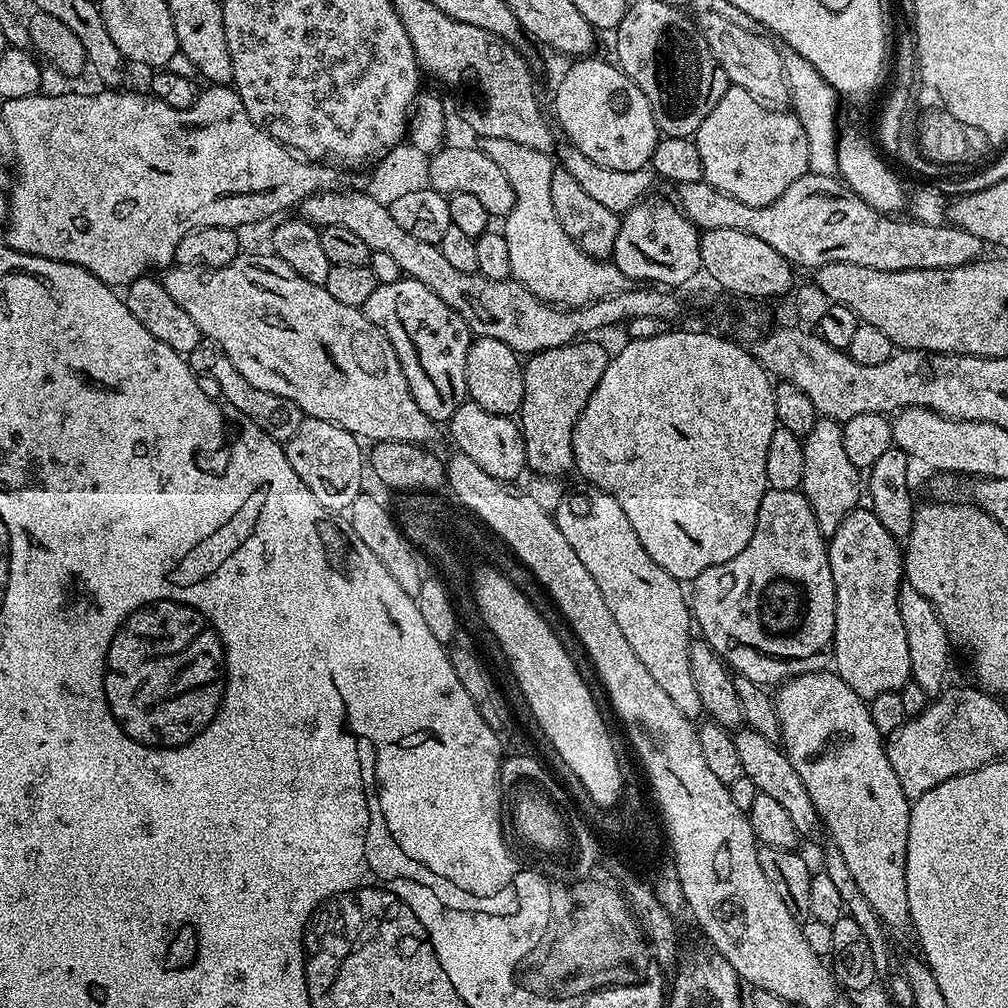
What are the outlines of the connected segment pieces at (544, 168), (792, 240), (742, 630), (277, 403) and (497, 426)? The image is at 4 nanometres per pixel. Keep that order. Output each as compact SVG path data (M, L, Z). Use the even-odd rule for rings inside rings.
M483 138L482 150L502 169L502 174L510 182L516 201L512 209L503 217L502 231L506 238L506 247L510 249L511 279L517 280L526 290L530 290L538 299L547 304L555 304L565 308L580 308L584 304L593 304L595 300L610 298L619 292L625 292L630 286L626 274L618 270L618 266L595 256L588 256L576 244L575 240L562 230L562 222L554 214L554 202L550 202L550 178L554 160L547 152L530 150L530 146L520 146L518 142L510 142L506 138Z
M809 171L802 178L798 178L798 182L786 186L786 194L782 194L782 198L778 198L766 206L758 206L757 208L738 202L738 198L730 198L730 194L722 194L722 190L710 186L705 180L686 182L685 184L679 185L679 187L675 189L675 192L675 203L678 205L680 211L683 212L685 218L687 218L690 223L695 224L697 228L704 232L709 232L710 230L742 230L746 234L754 234L754 238L762 238L762 242L766 242L766 246L774 246L774 250L778 250L778 254L782 254L782 258L786 258L788 263L797 269L809 268L809 270L815 270L826 266L830 262L854 262L854 266L870 266L870 270L886 270L887 272L910 270L911 268L953 268L954 266L962 266L963 264L973 264L975 260L981 259L983 252L980 251L985 251L986 248L984 241L974 238L974 234L970 234L970 230L962 230L948 222L942 226L926 226L922 222L911 218L896 220L900 218L893 218L891 215L879 212L876 208L870 207L862 197L854 196L850 189L841 183L836 176L823 176L822 174L814 174Z
M769 488L768 493L762 498L762 506L758 506L758 522L750 542L746 542L746 550L742 550L742 554L734 554L730 562L722 562L718 566L710 566L710 570L702 570L702 574L698 574L698 578L691 581L690 612L702 639L728 663L728 667L735 675L750 678L750 682L755 684L779 686L794 676L801 676L807 672L819 672L829 667L833 659L832 639L836 625L836 591L834 578L830 574L826 537L818 530L814 510L810 510L810 502L805 498L803 491Z
M201 339L200 344L194 346L192 352L187 353L186 359L188 365L192 367L193 374L201 378L208 375L216 383L217 390L224 395L223 403L229 409L232 407L234 411L241 412L247 423L258 426L258 430L270 434L270 438L281 442L287 442L290 438L294 438L294 434L298 434L298 426L302 426L306 418L298 402L290 402L290 398L282 398L282 394L270 394L270 390L258 390L258 386L246 382L246 378L238 374L234 362L226 358L226 354L217 344Z
M465 402L458 406L458 410L454 410L454 414L446 422L446 428L459 452L466 454L466 458L470 458L477 466L482 466L486 474L494 474L494 478L512 482L517 479L516 475L520 471L525 471L524 436L513 417L490 414L482 410L482 406Z

